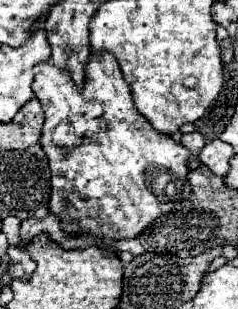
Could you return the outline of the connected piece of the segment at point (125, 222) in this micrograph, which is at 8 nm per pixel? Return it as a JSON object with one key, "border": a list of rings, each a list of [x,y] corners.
{"border":[[[91,53],[85,67],[85,87],[81,91],[75,87],[69,75],[55,65],[37,65],[33,91],[41,101],[45,113],[41,145],[49,157],[51,167],[49,211],[59,217],[61,229],[67,235],[77,237],[79,233],[107,241],[137,239],[149,225],[153,225],[153,221],[189,201],[189,149],[175,143],[171,137],[157,133],[149,125],[149,121],[135,109],[131,89],[125,83],[119,63],[113,55]]]}

